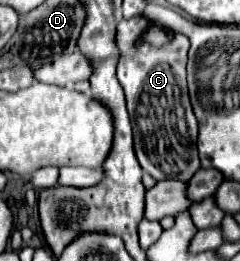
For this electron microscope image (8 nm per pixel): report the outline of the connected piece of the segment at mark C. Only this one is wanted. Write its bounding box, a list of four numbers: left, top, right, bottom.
[116,16,200,182]

